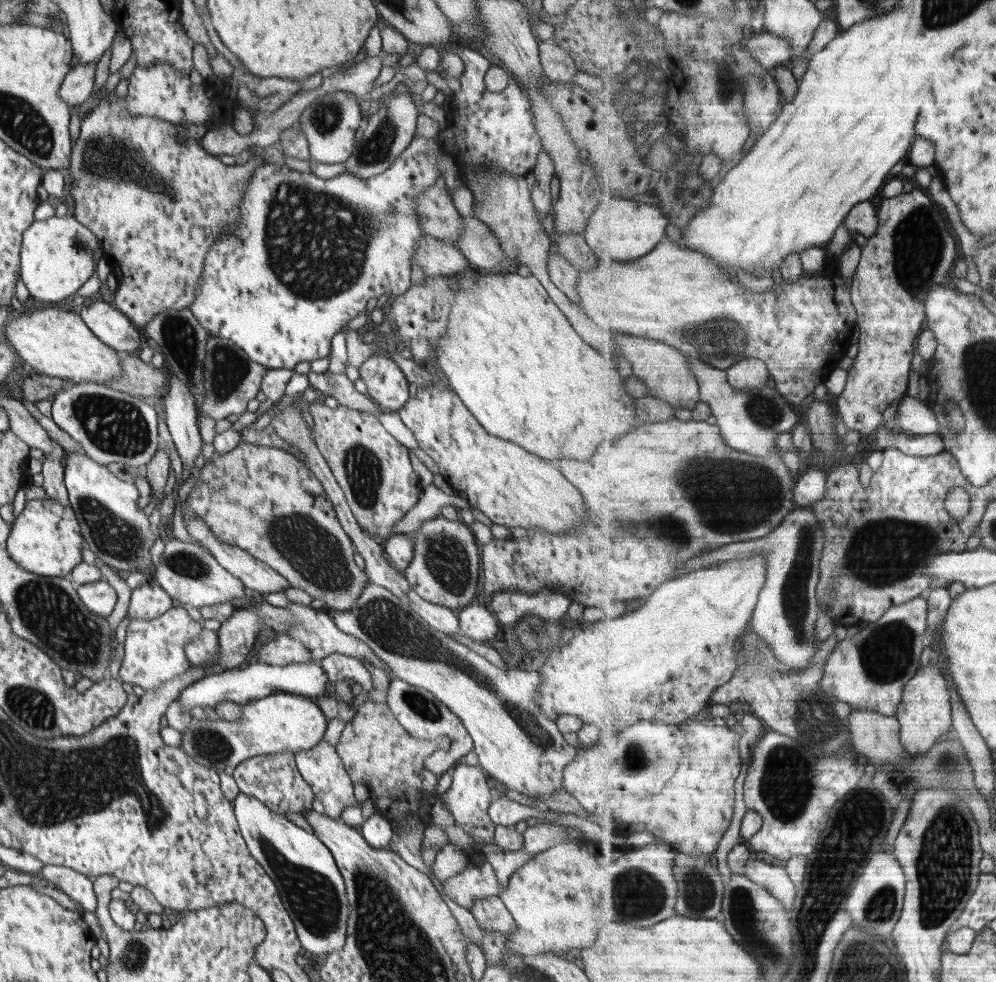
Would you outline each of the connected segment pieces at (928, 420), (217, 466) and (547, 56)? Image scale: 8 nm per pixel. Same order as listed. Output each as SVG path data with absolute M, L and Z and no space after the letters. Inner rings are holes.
M908 395L904 399L895 420L897 425L908 433L940 435L942 432L938 414L926 402L914 396Z
M242 440L231 452L224 455L216 450L214 452L210 462L205 462L204 468L198 470L200 478L196 489L192 489L187 499L177 505L178 522L183 522L180 516L194 511L208 524L216 540L236 546L268 564L289 582L289 586L300 588L312 598L322 600L327 608L350 610L360 598L369 578L365 570L356 565L352 540L337 519L320 480L305 462L280 448L254 445Z
M538 38L538 42L538 60L540 60L544 74L555 82L574 82L573 78L575 78L579 69L570 58L569 52L560 48L560 45L552 40Z

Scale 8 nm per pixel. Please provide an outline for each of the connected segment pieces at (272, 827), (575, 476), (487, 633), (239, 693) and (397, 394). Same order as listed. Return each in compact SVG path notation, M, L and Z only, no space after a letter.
M241 792L232 802L244 844L274 881L304 953L323 958L342 951L350 908L343 877L330 849L314 833L298 827L283 814L273 813L253 796Z
M674 418L642 426L620 438L614 446L600 446L588 462L562 460L560 470L582 492L588 518L596 528L588 524L578 525L566 536L552 535L541 528L525 528L527 536L523 540L494 538L482 545L484 594L491 600L498 591L529 595L562 591L572 600L577 600L580 608L586 610L586 615L634 606L636 598L652 596L656 588L672 580L672 574L678 568L684 568L685 562L680 560L682 552L688 552L690 560L724 544L765 538L783 526L787 516L801 506L797 501L799 479L786 460L782 460L782 454L783 451L774 451L770 456L756 456L728 444L719 424Z
M473 603L456 612L461 622L462 635L472 640L486 642L501 630L497 618L487 606Z
M315 659L311 662L293 662L292 664L272 666L251 660L243 666L212 674L212 676L206 676L194 682L194 684L184 688L179 694L178 701L190 710L193 706L214 709L223 700L239 705L248 704L276 692L302 695L315 700L330 693L327 688L328 677L326 677L320 661L321 659Z
M374 354L358 367L360 378L368 387L366 396L378 407L398 412L406 405L410 399L409 382L392 358Z

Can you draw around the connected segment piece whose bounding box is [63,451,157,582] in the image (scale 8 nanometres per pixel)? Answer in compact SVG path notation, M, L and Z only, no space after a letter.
M65 451L63 465L69 503L80 523L80 534L96 559L123 577L134 570L141 570L145 581L152 582L155 566L150 549L157 535L150 529L151 523L144 509L138 507L136 485L118 480L106 465L97 464L86 454Z

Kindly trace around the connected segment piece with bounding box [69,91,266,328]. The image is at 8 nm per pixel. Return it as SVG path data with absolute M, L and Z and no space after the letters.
M112 91L100 100L98 106L82 116L80 134L71 150L69 169L70 178L72 178L72 182L70 182L72 188L70 194L74 198L75 219L98 237L101 250L104 252L103 256L109 262L111 272L116 275L119 285L114 294L114 307L129 317L136 326L145 328L153 319L153 316L158 313L170 309L188 309L189 305L194 302L197 295L197 284L201 281L205 256L209 248L223 232L229 232L237 224L237 220L241 218L240 201L244 199L248 185L253 177L252 166L258 168L266 162L261 155L255 155L250 161L246 159L239 164L226 165L218 157L211 155L202 147L201 138L188 139L184 143L179 143L177 141L177 128L174 123L166 122L158 117L129 115L125 104L127 102L124 99L118 99L114 91Z

